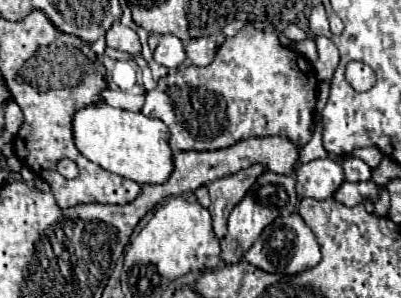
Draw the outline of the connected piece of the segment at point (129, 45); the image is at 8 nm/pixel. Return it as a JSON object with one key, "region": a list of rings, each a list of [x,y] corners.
{"region":[[[116,21],[108,33],[106,33],[106,45],[118,51],[124,51],[128,55],[140,55],[142,45],[140,39],[136,35],[136,31],[132,31],[130,27],[124,27],[120,21]]]}

